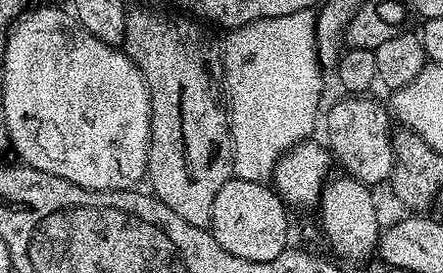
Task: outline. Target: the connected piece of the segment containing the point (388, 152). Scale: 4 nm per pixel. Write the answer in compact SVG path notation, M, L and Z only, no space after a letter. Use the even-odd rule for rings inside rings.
M347 95L331 110L326 110L327 141L326 148L346 176L357 179L368 187L376 187L388 180L395 165L395 152L391 146L393 136L393 117L386 104L378 105L367 95Z

